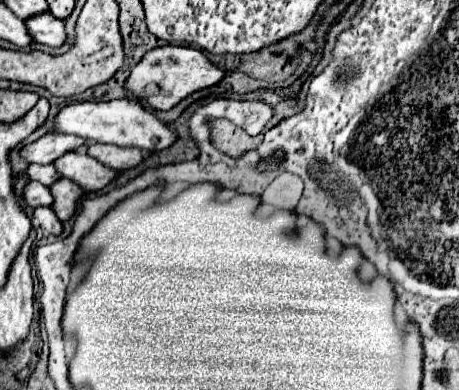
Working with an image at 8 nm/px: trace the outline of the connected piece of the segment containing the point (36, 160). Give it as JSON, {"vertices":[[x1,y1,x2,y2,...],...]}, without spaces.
{"vertices":[[47,134,43,138,39,138,37,142,23,146,19,150,21,160,25,160,27,164,51,164,57,156,71,152,71,150,79,150,85,142,77,140,77,136,57,136,57,134]]}

